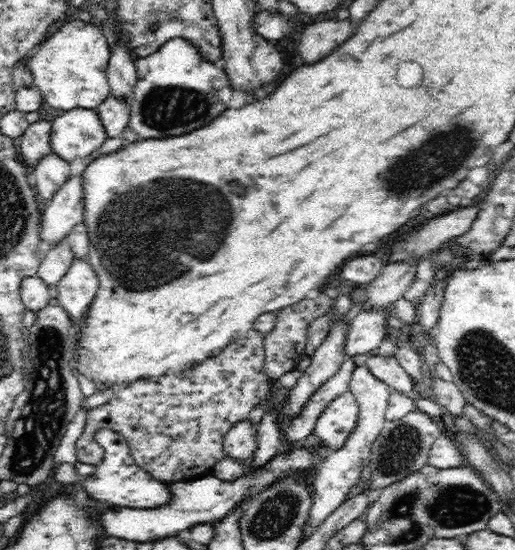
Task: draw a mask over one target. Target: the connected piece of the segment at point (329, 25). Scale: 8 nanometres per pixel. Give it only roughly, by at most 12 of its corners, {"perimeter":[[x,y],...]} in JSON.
{"perimeter":[[348,19],[321,20],[299,39],[300,59],[317,63],[352,37]]}

